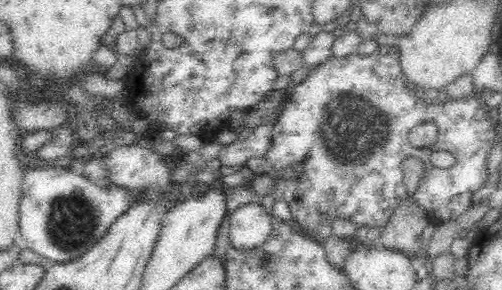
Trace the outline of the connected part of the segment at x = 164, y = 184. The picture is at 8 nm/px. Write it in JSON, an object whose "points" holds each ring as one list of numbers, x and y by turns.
{"points":[[147,143,138,144,138,146,120,146,113,153,104,156,104,159,107,162,111,184,137,188,147,192,152,199,162,198,164,193,170,190,172,171,178,164,174,157,161,157,151,151]]}

